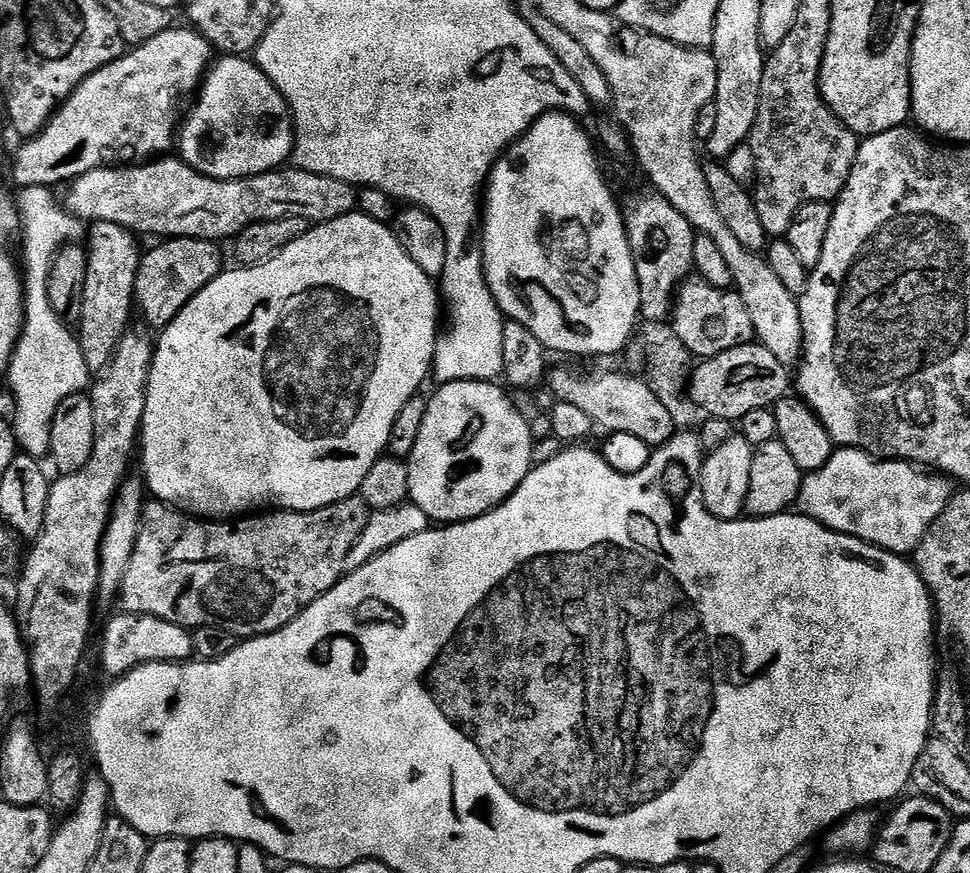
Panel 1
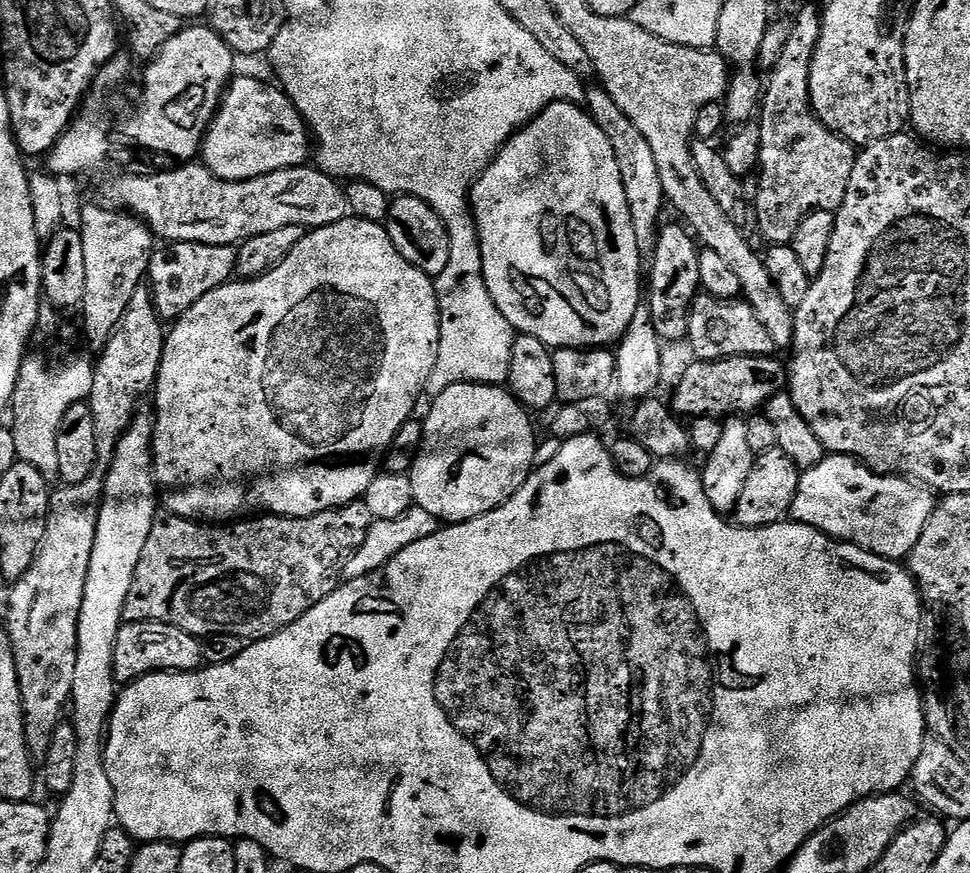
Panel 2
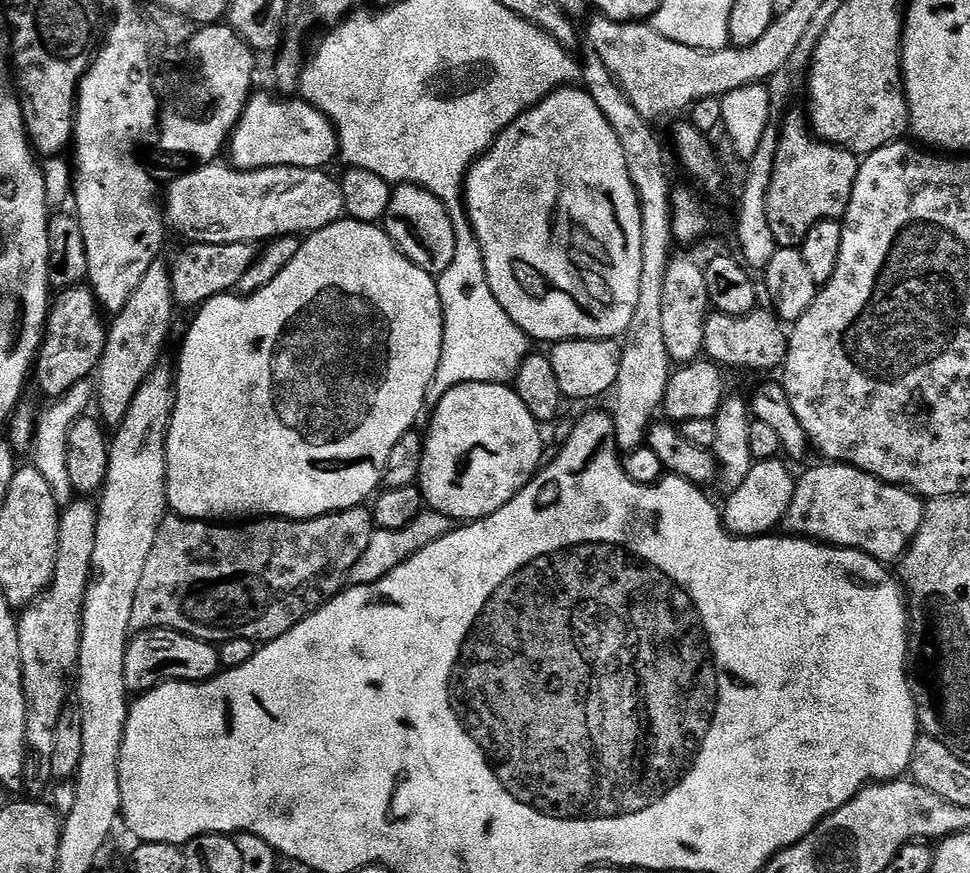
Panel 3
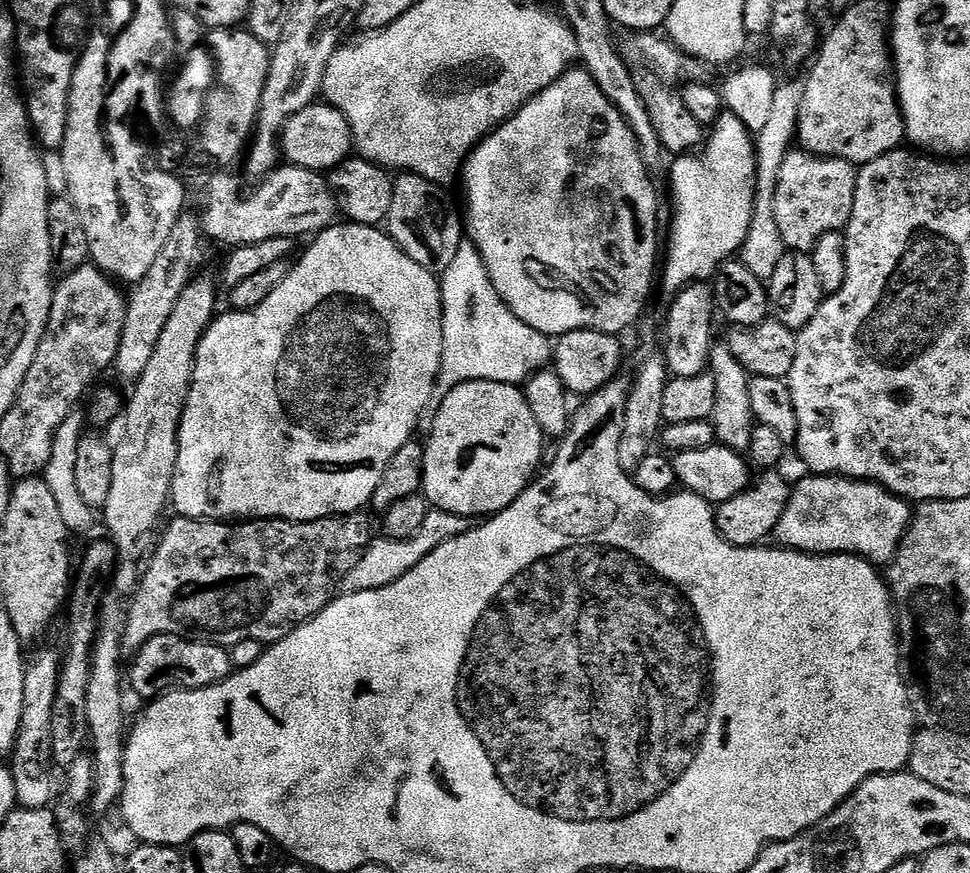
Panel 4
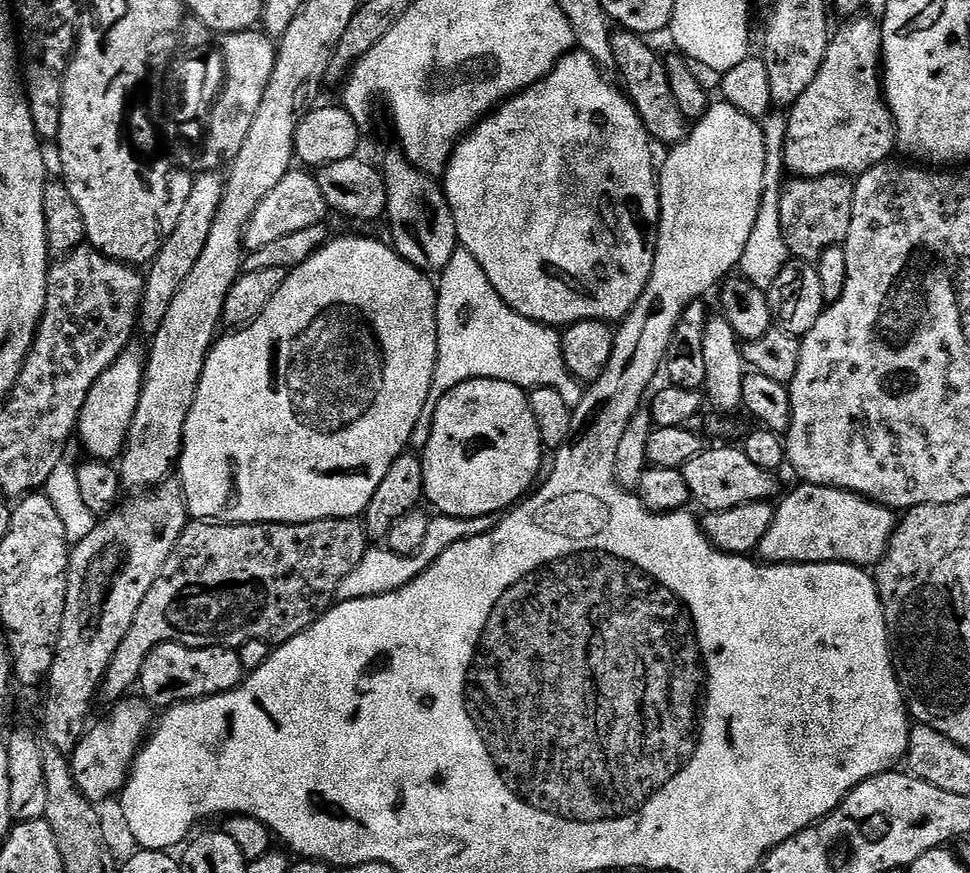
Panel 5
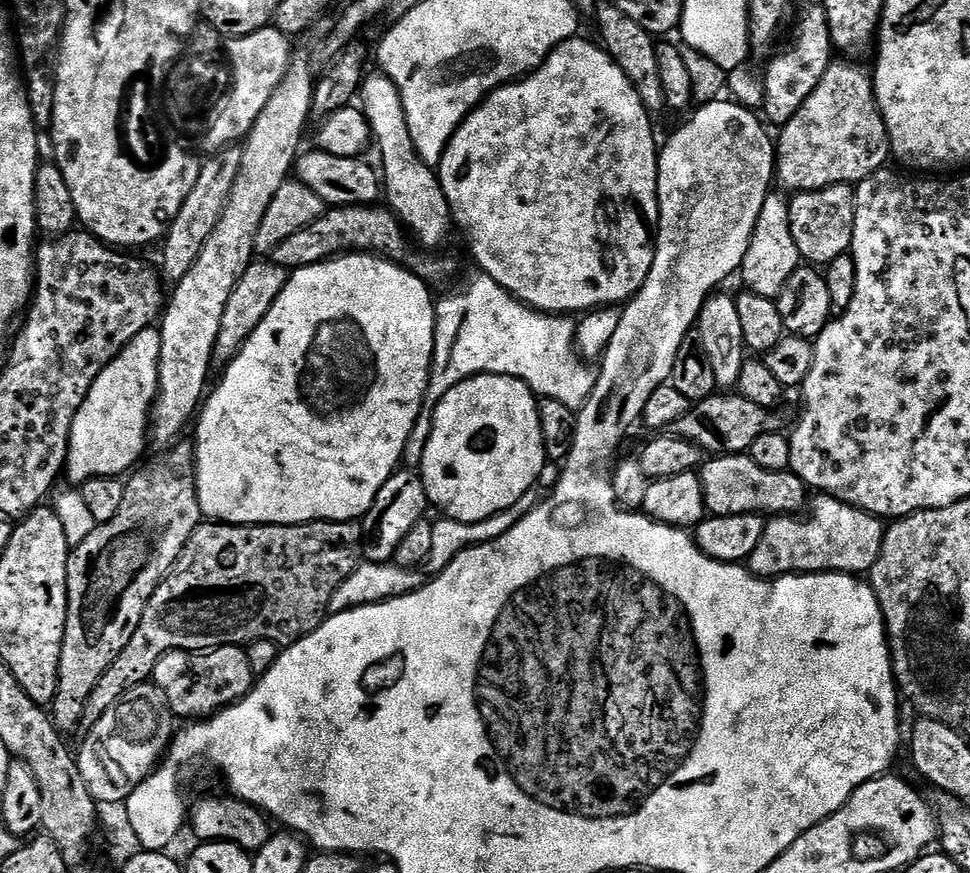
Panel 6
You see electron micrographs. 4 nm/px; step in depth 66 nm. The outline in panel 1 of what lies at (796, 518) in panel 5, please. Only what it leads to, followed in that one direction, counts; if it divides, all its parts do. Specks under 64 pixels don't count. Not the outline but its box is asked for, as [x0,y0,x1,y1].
[795,447,953,557]

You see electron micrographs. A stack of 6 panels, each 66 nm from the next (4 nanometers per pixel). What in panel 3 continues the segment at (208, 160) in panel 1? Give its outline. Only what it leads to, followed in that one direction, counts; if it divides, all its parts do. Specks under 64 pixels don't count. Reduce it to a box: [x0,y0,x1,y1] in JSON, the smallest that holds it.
[226,91,340,172]

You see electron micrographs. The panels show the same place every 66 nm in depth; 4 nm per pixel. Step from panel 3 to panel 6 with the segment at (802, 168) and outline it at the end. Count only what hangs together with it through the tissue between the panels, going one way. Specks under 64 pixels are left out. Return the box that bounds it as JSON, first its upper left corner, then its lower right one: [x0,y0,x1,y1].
[788,184,856,266]

